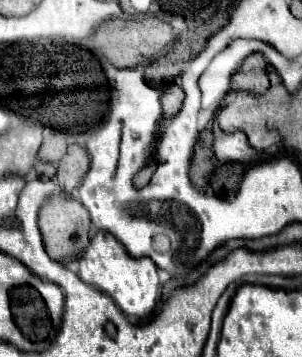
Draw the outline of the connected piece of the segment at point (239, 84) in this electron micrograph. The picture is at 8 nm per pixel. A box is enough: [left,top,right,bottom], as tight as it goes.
[231,54,269,94]

